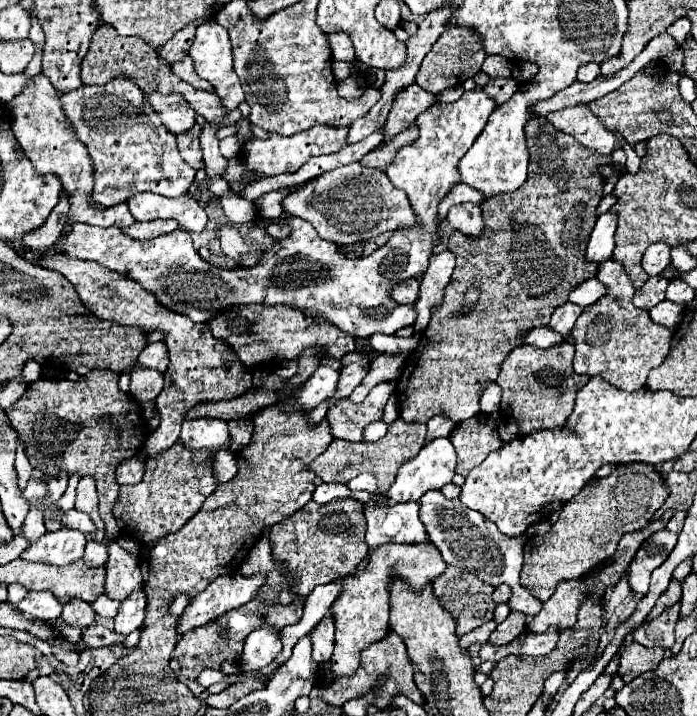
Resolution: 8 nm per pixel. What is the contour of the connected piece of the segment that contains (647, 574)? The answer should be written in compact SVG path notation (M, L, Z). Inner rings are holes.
M661 529L639 547L627 569L627 579L635 593L647 595L653 569L657 569L669 557L675 543L677 543L677 535L667 529Z

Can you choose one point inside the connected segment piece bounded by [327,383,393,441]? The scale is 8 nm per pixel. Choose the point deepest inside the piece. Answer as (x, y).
(347, 420)

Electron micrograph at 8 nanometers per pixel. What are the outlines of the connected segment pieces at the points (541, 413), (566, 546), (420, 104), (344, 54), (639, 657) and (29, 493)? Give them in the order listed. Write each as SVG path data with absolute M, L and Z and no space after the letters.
M571 343L549 349L521 345L509 353L497 379L497 385L503 389L499 413L507 423L519 425L519 435L529 435L537 429L563 427L573 411L575 393L589 381L589 377L573 371L573 355L575 347Z
M625 463L617 465L607 477L597 479L565 503L561 517L549 533L543 537L531 537L525 543L525 563L521 569L521 585L545 603L559 581L563 579L581 579L597 563L609 559L619 539L629 533L645 527L655 511L669 497L665 479L647 463Z
M409 85L407 91L403 89L393 103L393 109L389 113L387 125L385 125L385 139L381 145L385 145L393 135L405 131L405 127L411 127L419 113L423 113L427 107L435 103L435 95L429 91L423 91L419 85Z
M333 33L329 35L329 45L335 61L353 61L355 59L355 49L347 33Z
M631 643L629 647L625 647L625 651L621 653L621 663L619 663L619 677L629 683L635 677L639 677L641 673L653 671L659 661L665 657L665 649L657 649L657 653L653 649L647 649L639 643Z
M29 479L29 485L23 491L23 497L29 501L29 505L35 505L45 495L47 495L47 483L43 479Z

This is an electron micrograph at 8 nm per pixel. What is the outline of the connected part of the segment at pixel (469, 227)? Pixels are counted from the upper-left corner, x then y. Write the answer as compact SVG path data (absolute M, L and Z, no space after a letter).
M463 203L463 205L451 207L449 215L447 215L447 221L459 233L463 233L471 239L477 239L485 229L485 223L483 223L483 217L481 217L481 207L473 205L473 203Z

